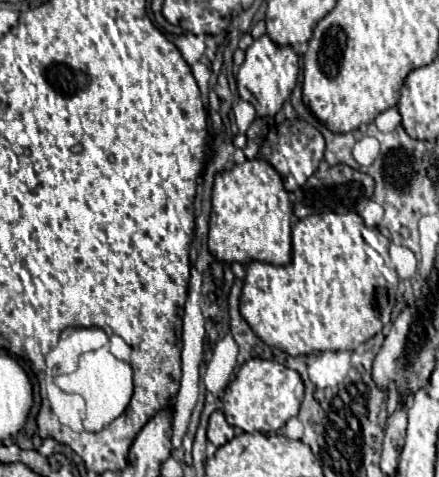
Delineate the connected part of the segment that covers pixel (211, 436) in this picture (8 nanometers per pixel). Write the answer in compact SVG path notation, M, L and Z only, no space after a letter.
M216 410L210 416L210 424L208 424L208 440L214 446L224 446L226 442L230 442L234 438L234 428L226 422L224 414L220 410Z

